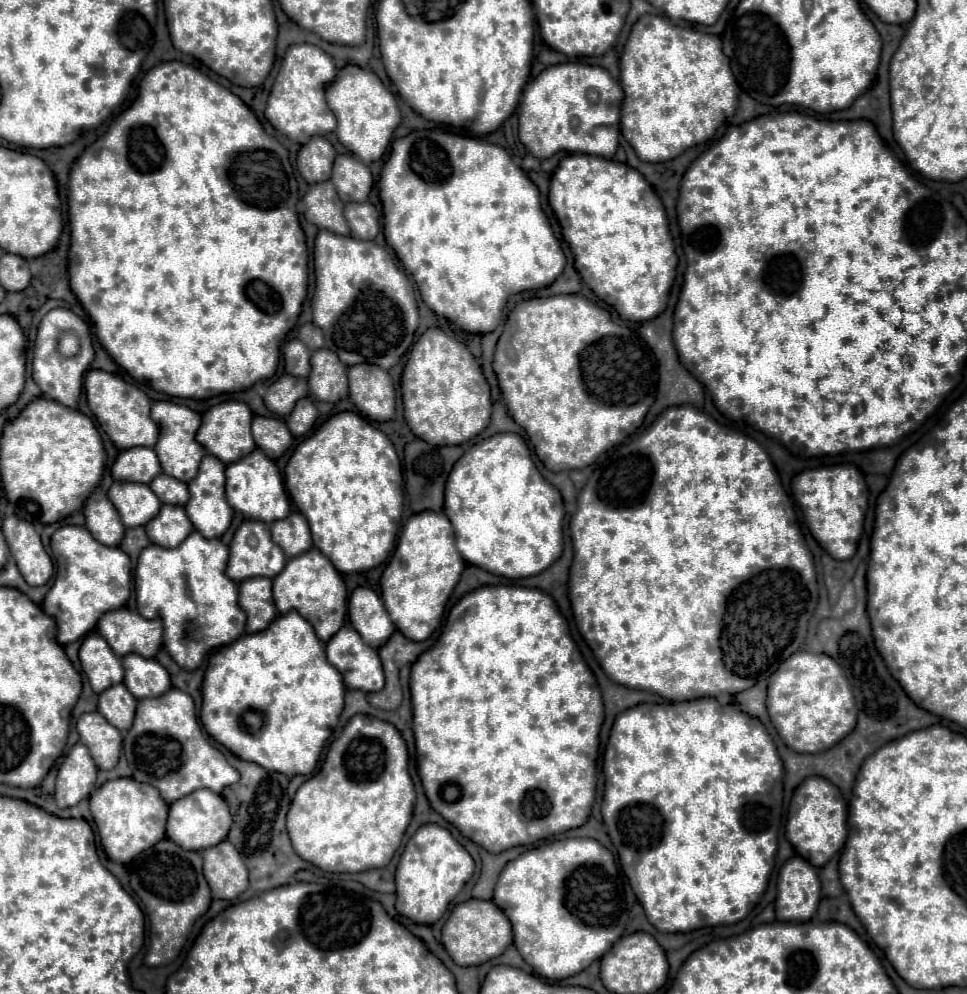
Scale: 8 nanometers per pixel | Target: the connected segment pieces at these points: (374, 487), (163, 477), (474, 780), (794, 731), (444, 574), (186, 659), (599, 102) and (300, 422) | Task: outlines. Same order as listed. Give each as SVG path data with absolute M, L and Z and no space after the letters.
M355 412L331 416L295 448L285 466L285 486L293 504L309 522L315 548L319 548L341 574L365 572L387 560L401 524L403 474L393 444L381 430L369 426Z
M159 474L155 476L155 480L149 484L149 488L159 496L159 500L163 504L185 504L189 500L189 490L187 484L181 480L175 480L167 474Z
M487 585L465 594L451 610L445 622L445 632L437 644L425 650L411 666L411 702L413 702L413 734L417 750L417 774L421 778L429 804L447 822L451 822L465 838L483 846L487 852L503 852L513 846L527 846L545 840L553 834L567 832L587 822L589 808L595 800L595 758L600 749L603 724L603 700L595 676L585 664L569 636L565 618L559 614L551 596L537 588Z
M795 652L769 676L767 712L783 742L795 752L823 752L855 728L857 706L841 666L827 654Z
M419 512L407 520L397 548L381 574L381 598L397 630L409 640L427 640L439 626L445 604L461 578L465 560L455 548L451 522L441 512Z
M195 530L179 544L179 548L159 548L157 544L151 544L139 556L135 568L137 612L147 618L163 620L163 644L171 658L185 670L195 670L209 650L227 646L245 632L245 612L237 604L237 582L225 576L227 558L229 548L221 540L207 540Z
M565 62L547 66L539 76L531 78L523 90L519 114L519 140L535 158L551 158L557 152L581 152L603 158L613 158L619 142L619 102L623 88L601 66Z
M303 398L299 400L299 404L295 404L295 412L291 412L291 416L287 416L285 422L295 436L303 436L313 428L315 420L317 420L315 404L309 398Z

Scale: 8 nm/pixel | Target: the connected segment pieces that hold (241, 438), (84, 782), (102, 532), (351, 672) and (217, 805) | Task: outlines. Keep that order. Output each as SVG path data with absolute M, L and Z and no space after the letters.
M231 400L231 402L217 404L203 414L203 422L201 422L201 428L195 436L195 440L199 440L199 444L203 444L203 448L209 454L223 460L223 464L231 464L239 458L247 456L247 452L255 450L255 442L251 436L251 418L253 418L253 412L249 410L249 406L245 402Z
M75 744L71 752L63 758L55 782L55 802L59 808L75 806L79 800L87 798L95 786L97 768L91 760L87 746Z
M97 488L87 498L83 514L85 514L85 526L91 532L91 536L95 536L95 540L107 546L117 546L121 542L125 526L121 524L117 510L113 508L113 504L109 502L107 494L101 488Z
M351 626L339 628L339 632L325 644L325 650L327 660L343 672L347 688L363 692L377 692L383 688L385 676L377 650L365 644Z
M201 788L199 792L191 792L191 796L183 796L183 800L175 800L175 804L169 806L167 838L179 844L181 848L187 848L187 850L211 848L227 838L229 828L231 828L229 808L225 800L211 790Z

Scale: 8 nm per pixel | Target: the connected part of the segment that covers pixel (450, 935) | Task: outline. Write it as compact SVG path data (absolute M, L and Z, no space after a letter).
M467 900L453 908L441 930L441 942L455 964L459 966L479 966L499 954L513 942L511 922L503 912L489 900Z

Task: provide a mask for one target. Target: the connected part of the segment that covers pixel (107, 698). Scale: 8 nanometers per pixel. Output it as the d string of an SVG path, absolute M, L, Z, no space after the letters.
M115 684L99 694L97 710L119 730L127 730L133 724L137 700L127 692L123 684Z

